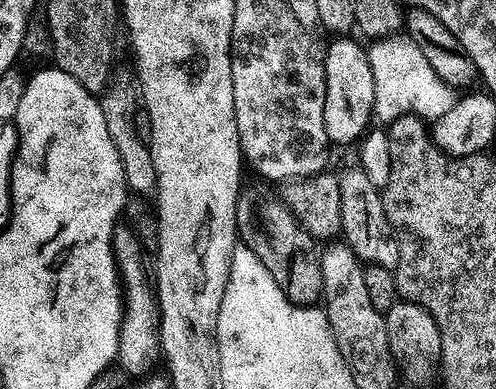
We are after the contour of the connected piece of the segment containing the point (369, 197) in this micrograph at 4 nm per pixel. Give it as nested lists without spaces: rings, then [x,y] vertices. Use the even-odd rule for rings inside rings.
[[[351,165],[348,171],[340,170],[338,177],[341,185],[342,238],[364,264],[376,263],[394,271],[399,260],[399,236],[392,231],[391,223],[385,217],[380,188],[375,187],[357,165]]]

